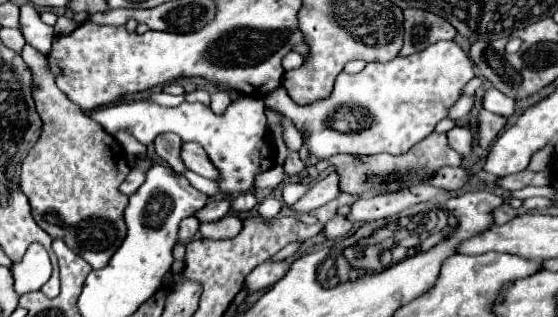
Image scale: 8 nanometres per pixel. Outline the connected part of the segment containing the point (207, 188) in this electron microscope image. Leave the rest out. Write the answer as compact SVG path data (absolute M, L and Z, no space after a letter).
M191 170L186 171L184 176L191 182L191 185L194 188L209 196L213 196L219 192L219 187L216 181L197 175Z

